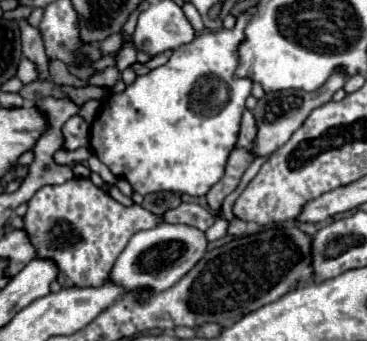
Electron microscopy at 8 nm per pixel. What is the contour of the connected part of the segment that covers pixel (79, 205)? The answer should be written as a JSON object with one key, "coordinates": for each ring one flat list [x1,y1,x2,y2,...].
{"coordinates":[[72,179,62,185,46,185,28,201,24,229,38,257,56,257,62,287,100,287,132,235,164,223,162,215,148,213,142,205,124,207,90,179]]}

